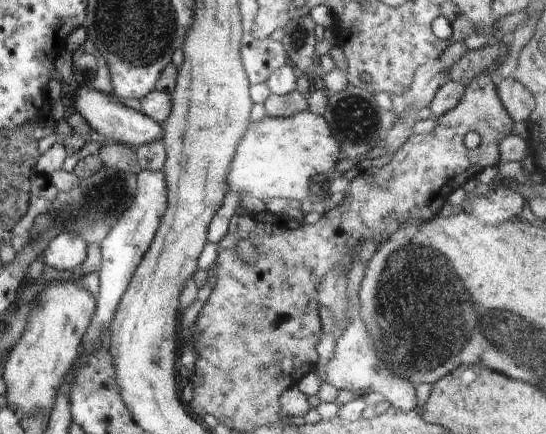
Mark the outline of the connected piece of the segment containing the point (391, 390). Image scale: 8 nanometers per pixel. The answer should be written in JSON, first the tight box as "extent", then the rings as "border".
{"extent":[326,257,418,410],"border":[[[356,257],[350,270],[346,283],[346,293],[349,293],[349,307],[353,309],[353,323],[336,336],[334,355],[326,365],[327,382],[335,389],[346,389],[365,394],[367,392],[379,392],[389,401],[390,405],[400,410],[418,410],[415,397],[414,385],[406,379],[394,376],[375,353],[374,343],[371,336],[364,328],[363,322],[358,314],[358,291],[361,280],[365,273],[366,263]]]}

